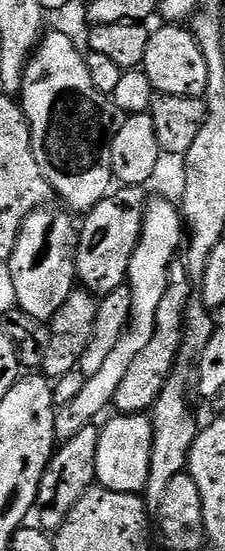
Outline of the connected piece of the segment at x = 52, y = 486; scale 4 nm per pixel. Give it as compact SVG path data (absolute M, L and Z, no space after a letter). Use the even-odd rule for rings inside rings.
M97 423L84 426L72 434L72 438L61 441L54 449L54 457L44 470L44 478L40 478L36 520L45 531L53 534L68 518L72 506L80 502L83 494L96 484L96 446L100 446L100 428Z

